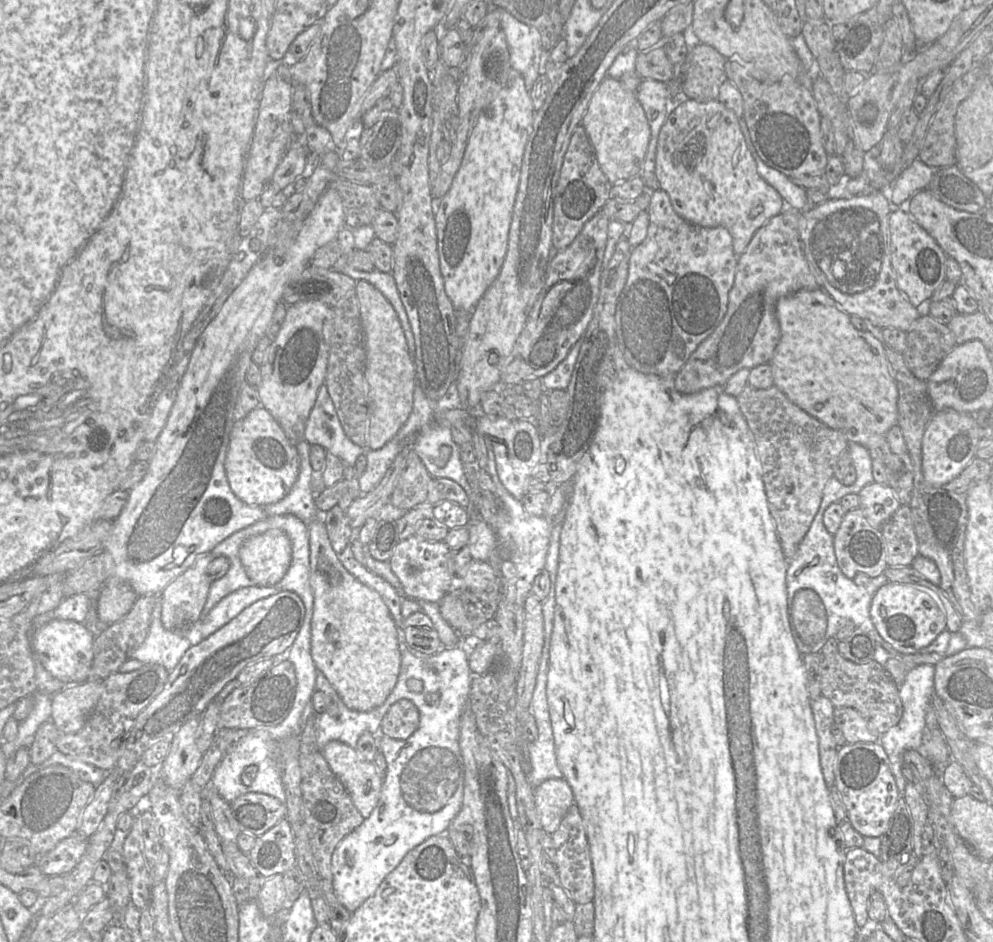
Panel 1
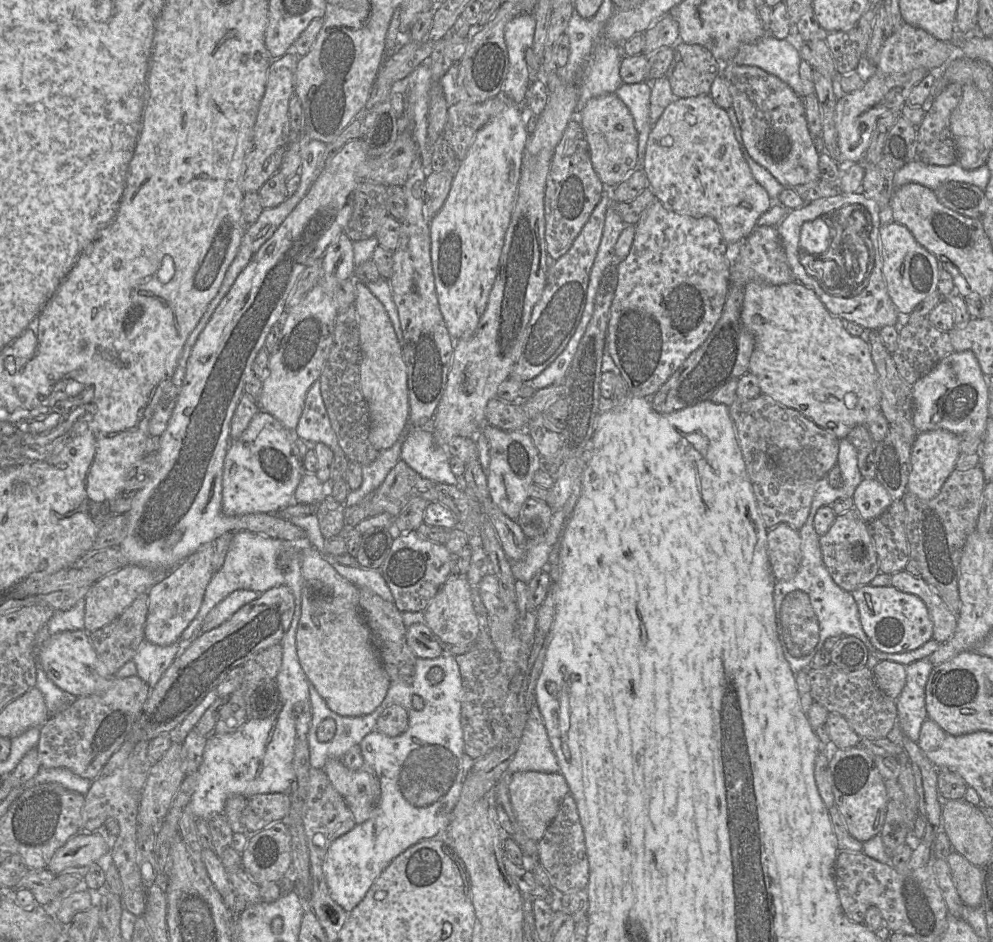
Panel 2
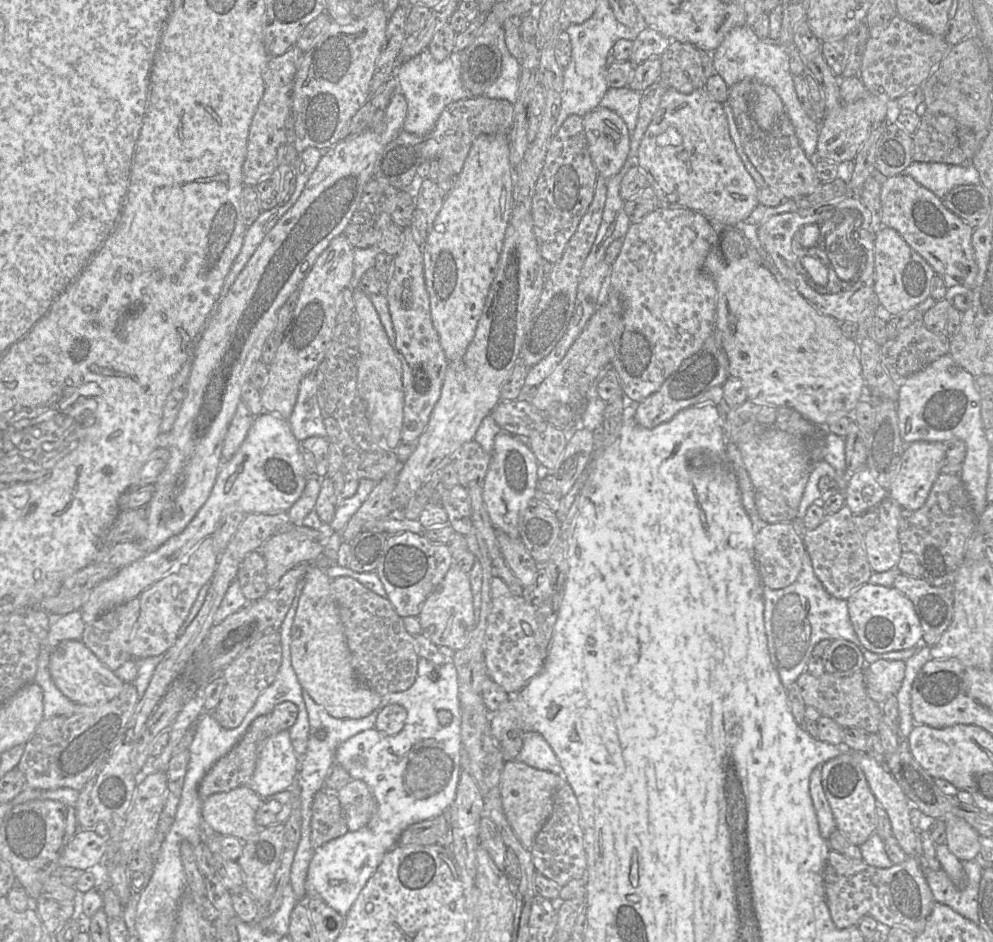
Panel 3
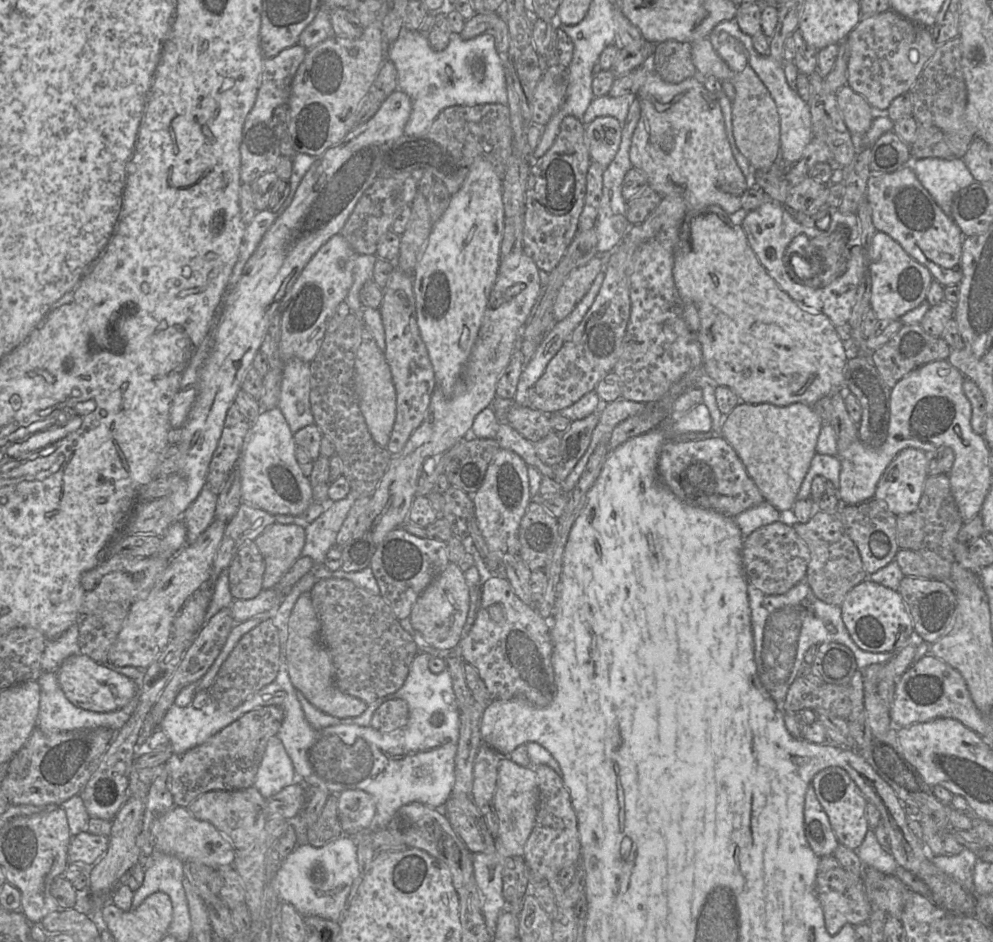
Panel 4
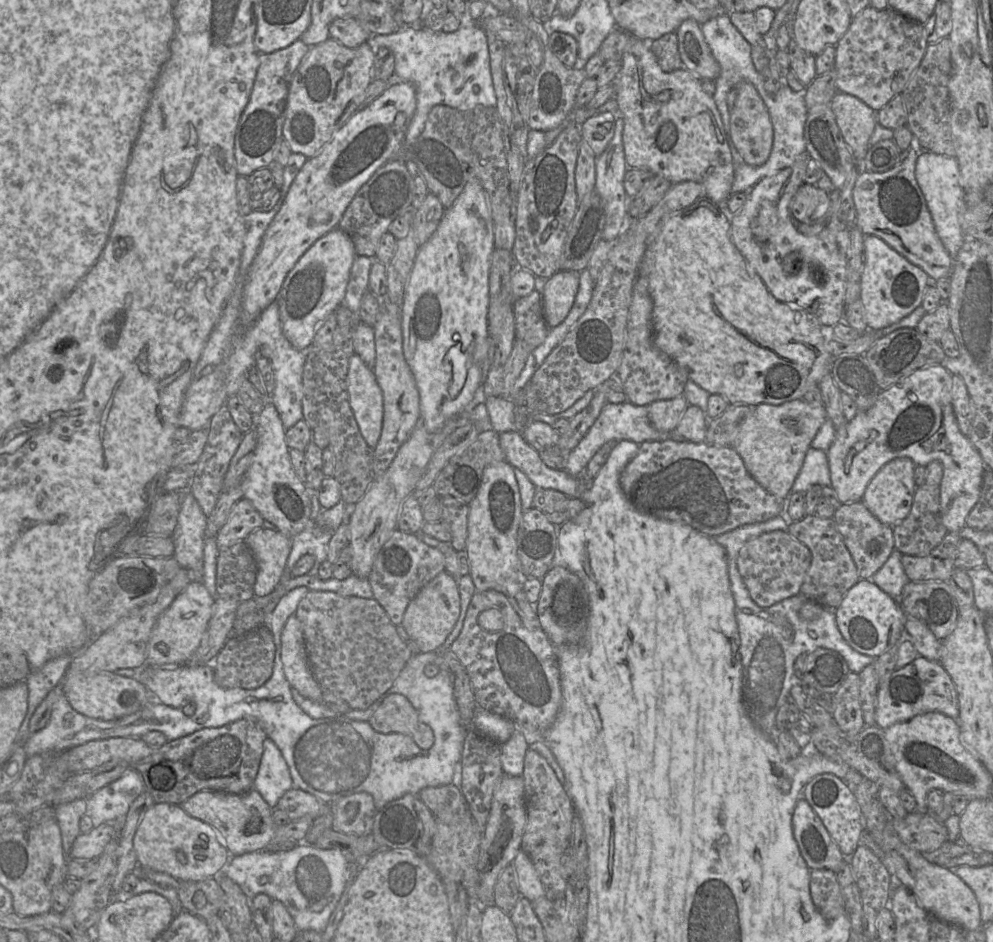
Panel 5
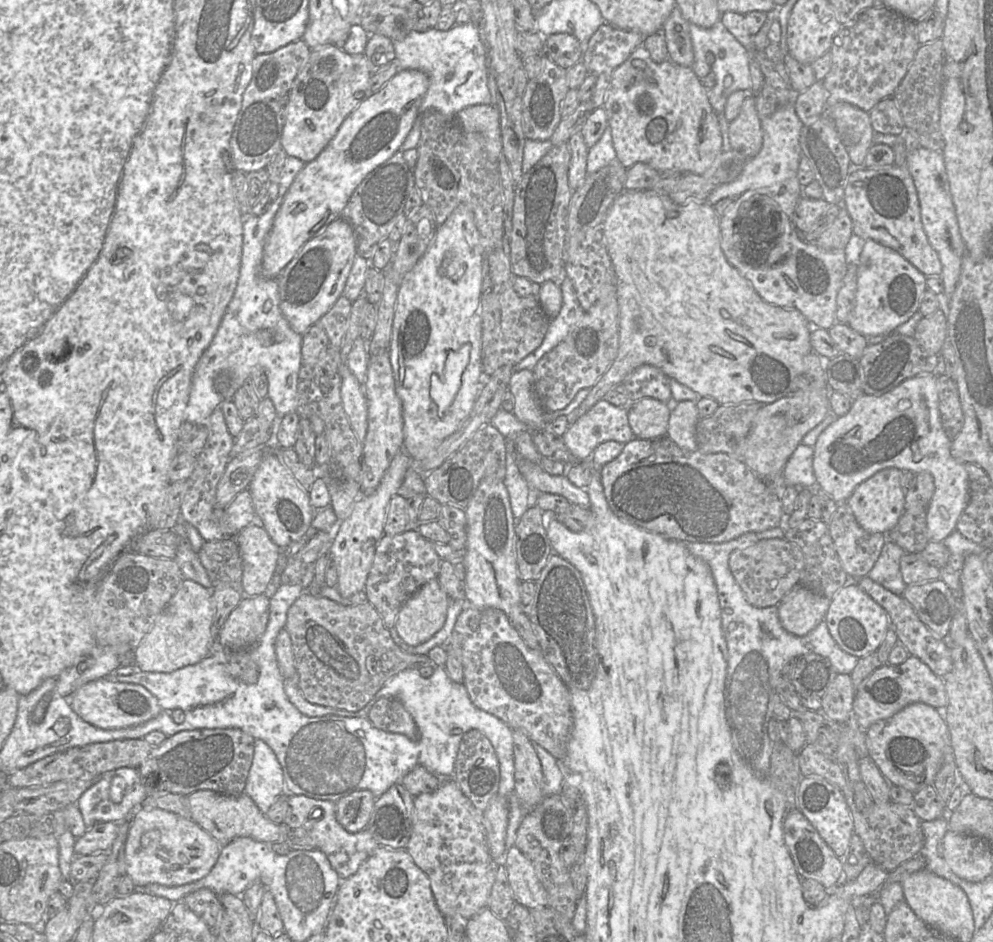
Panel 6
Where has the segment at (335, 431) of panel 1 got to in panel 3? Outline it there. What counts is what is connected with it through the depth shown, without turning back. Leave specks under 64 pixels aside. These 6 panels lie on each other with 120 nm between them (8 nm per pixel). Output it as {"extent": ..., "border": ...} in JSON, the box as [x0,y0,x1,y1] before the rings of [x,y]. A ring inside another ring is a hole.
{"extent":[288,371,327,442],"border":[[[314,371],[306,375],[300,383],[297,402],[288,423],[298,441],[302,442],[312,436],[327,438],[317,400],[317,379]]]}

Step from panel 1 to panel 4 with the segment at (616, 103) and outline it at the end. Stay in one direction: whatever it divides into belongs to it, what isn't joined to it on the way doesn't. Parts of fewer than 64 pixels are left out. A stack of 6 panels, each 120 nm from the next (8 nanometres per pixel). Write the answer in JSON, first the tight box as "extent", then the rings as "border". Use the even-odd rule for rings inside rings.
{"extent":[585,116,622,168],"border":[[[601,116],[585,126],[591,160],[606,168],[615,158],[622,137],[622,124],[612,116]]]}

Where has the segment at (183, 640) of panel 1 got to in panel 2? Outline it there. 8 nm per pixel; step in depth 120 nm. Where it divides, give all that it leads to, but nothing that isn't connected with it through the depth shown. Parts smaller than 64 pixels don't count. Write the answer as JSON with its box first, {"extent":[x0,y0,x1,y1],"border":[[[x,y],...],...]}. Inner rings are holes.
{"extent":[132,639,183,688],"border":[[[180,639],[168,646],[159,646],[143,640],[132,661],[137,668],[137,676],[154,688],[183,650]]]}

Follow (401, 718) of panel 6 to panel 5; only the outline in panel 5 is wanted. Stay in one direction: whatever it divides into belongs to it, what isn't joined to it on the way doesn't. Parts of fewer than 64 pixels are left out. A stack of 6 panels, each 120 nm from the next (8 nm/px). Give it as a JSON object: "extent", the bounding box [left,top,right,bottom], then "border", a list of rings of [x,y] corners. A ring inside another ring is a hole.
{"extent":[368,693,434,749],"border":[[[399,693],[389,694],[368,722],[379,733],[410,736],[422,749],[429,749],[434,743],[432,729],[419,721],[417,711],[409,700]]]}

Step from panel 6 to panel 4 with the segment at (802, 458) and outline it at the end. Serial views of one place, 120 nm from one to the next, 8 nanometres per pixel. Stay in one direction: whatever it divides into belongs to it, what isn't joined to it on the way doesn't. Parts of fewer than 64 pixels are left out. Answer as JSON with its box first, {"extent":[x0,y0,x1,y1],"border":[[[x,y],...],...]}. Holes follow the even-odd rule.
{"extent":[797,454,840,500],"border":[[[815,454],[809,470],[799,488],[797,500],[810,498],[810,491],[813,480],[820,476],[830,481],[836,490],[839,490],[840,481],[840,458],[838,456]]]}

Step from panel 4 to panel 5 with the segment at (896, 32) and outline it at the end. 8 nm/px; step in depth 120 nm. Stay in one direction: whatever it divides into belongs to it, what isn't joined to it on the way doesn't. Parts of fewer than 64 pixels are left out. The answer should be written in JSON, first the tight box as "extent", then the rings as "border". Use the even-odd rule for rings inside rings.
{"extent":[835,6,927,110],"border":[[[868,6],[852,17],[849,28],[835,45],[838,92],[853,95],[871,109],[880,110],[904,90],[927,46],[923,24],[889,7],[874,9]]]}

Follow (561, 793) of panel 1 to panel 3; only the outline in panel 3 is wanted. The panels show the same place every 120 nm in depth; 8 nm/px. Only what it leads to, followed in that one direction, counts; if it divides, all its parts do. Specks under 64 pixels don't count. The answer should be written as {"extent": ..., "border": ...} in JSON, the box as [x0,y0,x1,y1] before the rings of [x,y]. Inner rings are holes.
{"extent":[500,759,564,849],"border":[[[516,759],[505,762],[500,781],[501,804],[512,830],[526,849],[531,848],[537,833],[551,814],[554,793],[564,781],[562,774],[539,770]]]}

